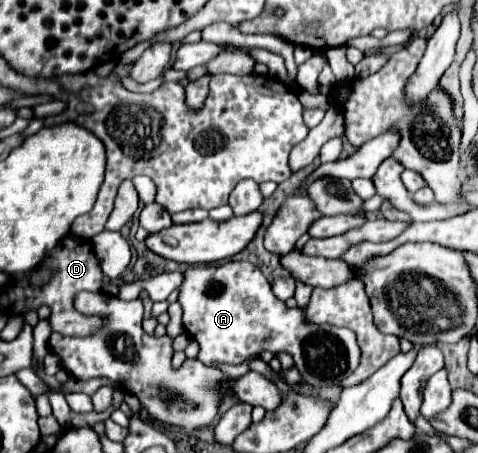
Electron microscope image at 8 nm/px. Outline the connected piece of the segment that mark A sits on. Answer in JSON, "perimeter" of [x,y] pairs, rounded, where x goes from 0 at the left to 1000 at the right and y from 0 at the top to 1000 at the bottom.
{"perimeter":[[[475,578],[462,587],[421,587],[387,596],[383,627],[374,631],[374,671],[383,675],[383,720],[391,737],[421,759],[416,795],[441,804],[504,804],[525,786],[563,773],[571,781],[596,773],[617,790],[617,804],[646,852],[697,852],[726,834],[751,808],[751,759],[730,724],[701,724],[688,715],[638,715],[626,680],[600,680],[596,667],[575,658],[563,618],[525,578]]]}

